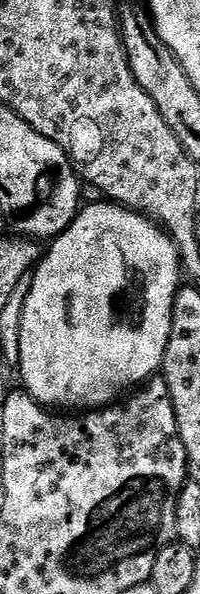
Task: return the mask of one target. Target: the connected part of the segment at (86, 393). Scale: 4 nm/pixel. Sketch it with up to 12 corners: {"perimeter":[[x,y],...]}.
{"perimeter":[[83,205],[33,271],[21,385],[109,406],[161,371],[184,278],[157,222]]}

